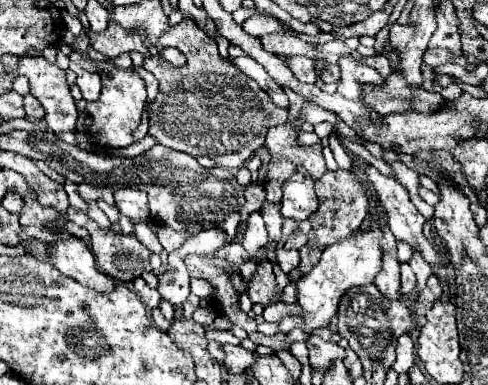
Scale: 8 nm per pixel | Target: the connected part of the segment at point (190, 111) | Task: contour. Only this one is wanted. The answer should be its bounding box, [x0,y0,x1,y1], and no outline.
[145,19,289,169]

